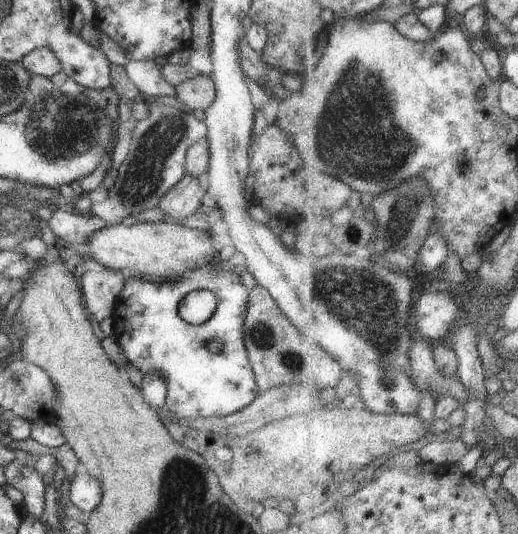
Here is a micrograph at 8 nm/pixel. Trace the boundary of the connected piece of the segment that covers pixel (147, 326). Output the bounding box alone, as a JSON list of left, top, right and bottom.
[112,260,258,421]

